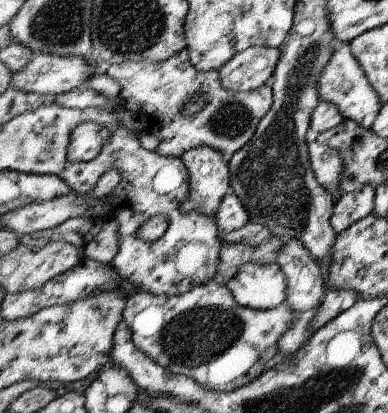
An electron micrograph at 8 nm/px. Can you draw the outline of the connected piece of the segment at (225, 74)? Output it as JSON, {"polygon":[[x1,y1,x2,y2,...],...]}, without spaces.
{"polygon":[[259,46,239,52,218,69,222,86,234,92,250,92,261,88,274,75,281,55,281,48]]}

